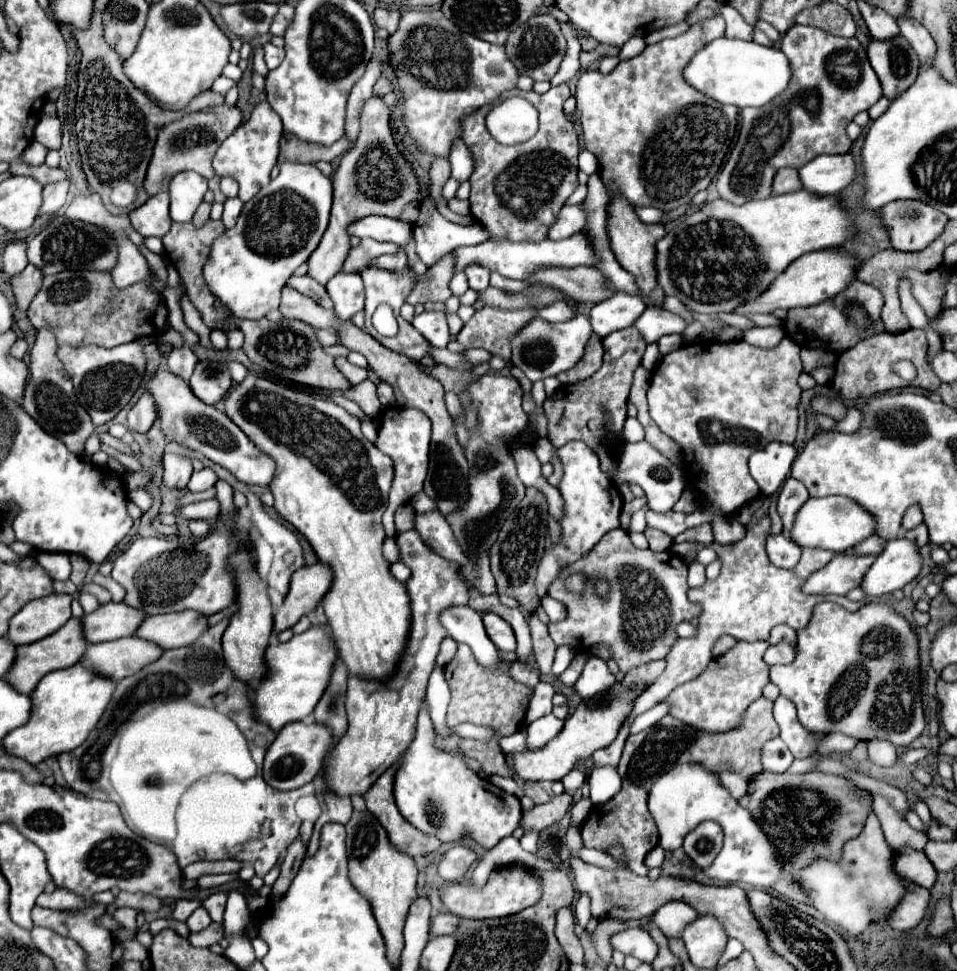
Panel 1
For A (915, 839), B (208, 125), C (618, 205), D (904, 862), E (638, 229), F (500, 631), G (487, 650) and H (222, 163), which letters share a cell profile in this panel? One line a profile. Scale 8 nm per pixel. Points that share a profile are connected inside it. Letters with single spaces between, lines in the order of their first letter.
A
B
C E
D
F
G
H

